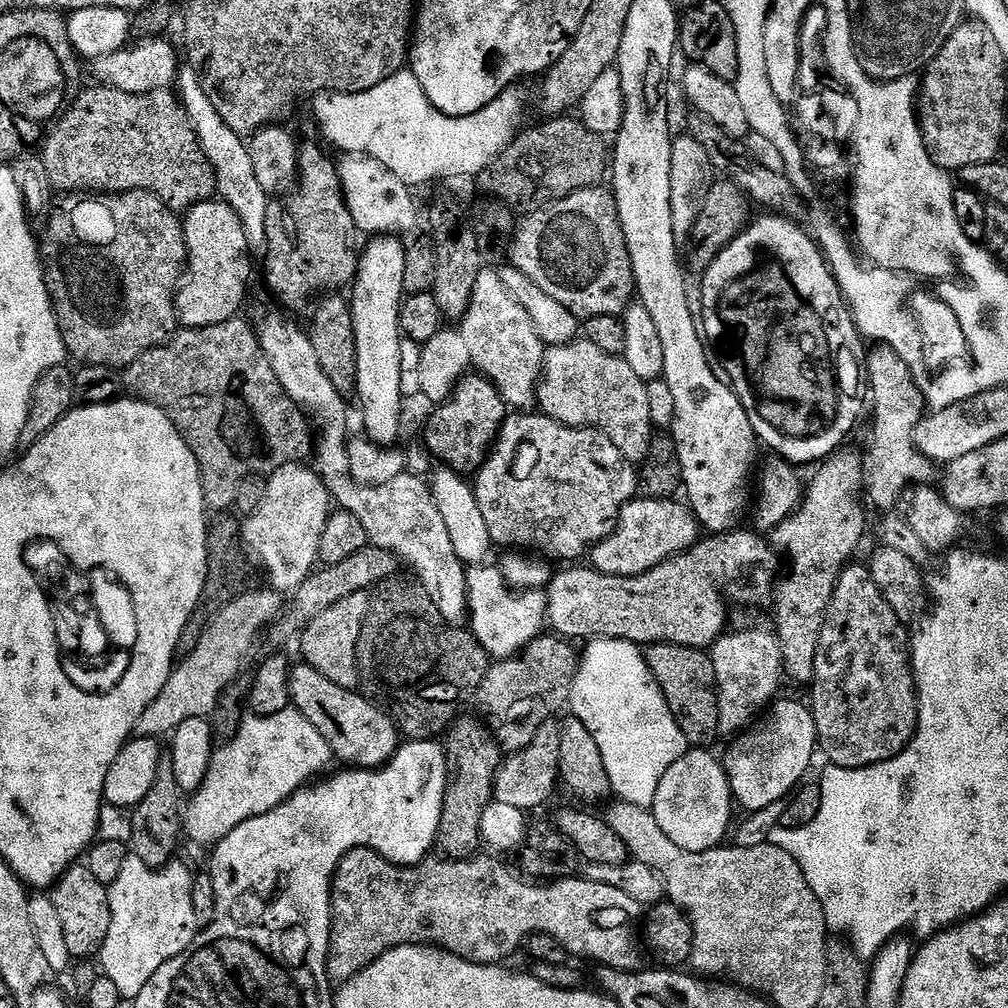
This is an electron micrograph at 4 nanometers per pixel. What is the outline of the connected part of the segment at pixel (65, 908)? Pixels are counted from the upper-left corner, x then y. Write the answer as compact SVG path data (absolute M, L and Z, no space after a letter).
M75 864L68 868L54 884L50 897L58 913L69 957L82 958L97 955L104 947L110 934L111 910L107 885L94 878L86 864Z

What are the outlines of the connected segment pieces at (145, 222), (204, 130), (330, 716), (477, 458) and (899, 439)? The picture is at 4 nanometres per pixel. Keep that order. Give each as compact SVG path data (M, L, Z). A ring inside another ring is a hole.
M136 189L121 193L93 193L81 196L68 194L61 200L64 201L61 204L59 201L47 217L48 229L45 230L44 237L39 237L38 243L40 258L44 267L44 284L57 316L67 355L72 360L74 358L78 361L79 365L85 367L105 365L107 368L126 370L142 354L167 343L177 331L179 316L176 314L176 294L179 291L179 286L183 281L187 267L187 248L185 246L183 221L151 189Z
M183 67L179 71L176 86L181 105L188 115L188 120L193 124L200 147L212 164L217 195L238 214L249 243L253 247L261 247L265 240L266 210L270 196L255 176L245 139L222 120L222 116L218 114L201 86L200 77L194 68Z
M305 662L297 663L291 669L289 694L294 707L306 716L307 721L329 743L333 757L337 761L345 760L348 763L345 765L353 769L383 768L402 743L400 729L383 707L335 685L330 682L330 678Z
M469 374L456 383L456 389L447 400L433 408L436 409L424 428L424 444L433 458L456 473L479 472L506 419L506 405L499 390L484 376Z
M876 346L866 356L866 381L870 393L870 412L872 408L872 469L866 472L866 496L884 510L892 510L896 503L913 486L924 486L929 483L934 464L924 456L917 447L913 436L920 420L926 416L926 405L921 385L916 385L913 369L908 368L906 362L890 347Z

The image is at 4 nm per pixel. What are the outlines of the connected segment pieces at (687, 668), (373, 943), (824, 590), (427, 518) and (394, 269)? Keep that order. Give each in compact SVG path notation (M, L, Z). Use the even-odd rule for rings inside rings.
M668 643L649 645L644 655L689 745L697 749L707 749L710 742L720 734L711 657L701 649Z
M356 848L353 852L347 852L340 859L340 866L332 877L332 937L328 947L328 979L333 985L343 986L347 980L352 980L362 970L370 967L375 960L382 958L390 950L394 950L403 944L419 944L421 946L435 946L443 951L451 952L454 956L460 956L463 960L469 960L475 964L495 964L504 962L507 956L512 956L520 947L525 947L529 937L538 935L552 935L567 950L569 957L581 956L584 960L593 960L596 964L605 964L616 972L638 972L645 967L644 956L640 953L642 948L642 906L630 898L630 894L622 894L614 886L606 886L602 882L585 880L583 878L561 878L555 882L529 882L527 879L515 876L504 864L496 860L450 860L447 858L429 858L423 864L401 866L391 864L385 856L379 856L373 849Z
M841 454L833 455L829 457L819 468L821 468L816 476L813 478L811 484L807 485L805 489L803 500L800 507L794 511L793 515L787 517L783 522L781 522L770 534L770 543L773 551L776 552L779 563L782 565L782 575L781 578L775 583L774 595L772 598L772 603L776 608L774 612L774 620L776 626L774 626L775 637L778 639L779 648L781 650L782 658L782 668L783 675L788 679L798 684L804 684L804 686L811 685L814 674L814 660L817 657L818 639L821 638L822 626L825 622L824 613L828 610L828 604L830 598L833 597L833 592L836 589L838 578L847 568L849 562L855 557L854 552L857 550L863 536L864 530L866 528L866 516L864 514L863 508L858 502L859 496L862 496L861 490L864 486L864 465L862 466L861 460L856 456L840 456Z
M273 309L262 313L258 322L256 321L257 336L279 384L286 390L287 396L311 416L315 424L319 438L314 448L312 467L322 478L322 482L327 487L328 492L331 493L333 501L343 511L354 514L358 518L358 522L362 522L368 535L369 545L392 553L404 568L405 566L412 568L413 573L411 572L411 575L429 592L429 596L433 599L434 606L437 607L438 614L444 619L445 625L463 627L469 613L467 569L454 550L445 519L439 513L429 485L424 480L423 482L420 481L416 476L410 476L411 474L400 475L393 481L376 487L363 486L363 484L357 484L352 479L347 449L349 439L347 399L334 388L334 384L330 382L330 378L322 370L320 359L310 340L309 333L290 320L285 311Z
M395 235L375 237L361 253L351 287L350 310L356 346L355 395L362 408L367 439L383 447L397 445L402 430L401 394L403 335L400 307L404 301L404 270L407 247Z

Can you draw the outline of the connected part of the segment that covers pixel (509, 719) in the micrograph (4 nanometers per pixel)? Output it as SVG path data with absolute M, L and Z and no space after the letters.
M541 634L515 656L497 659L489 667L478 691L479 715L492 716L491 731L501 749L513 754L528 748L539 728L569 703L581 657L568 644L567 639L555 634Z

